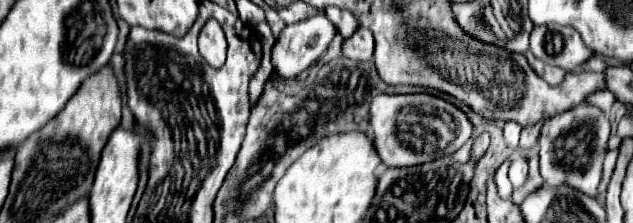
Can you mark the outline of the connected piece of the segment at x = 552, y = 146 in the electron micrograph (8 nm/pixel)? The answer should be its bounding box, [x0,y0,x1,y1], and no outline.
[539,104,611,196]

